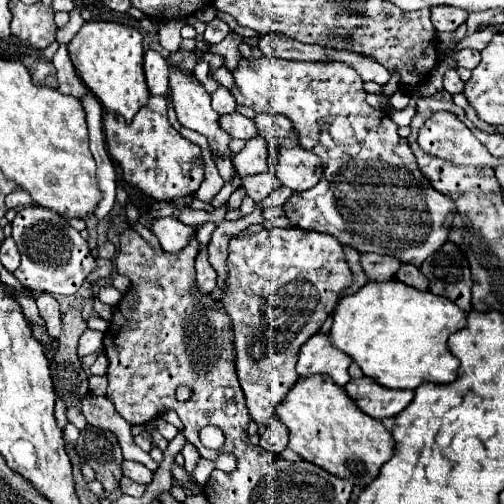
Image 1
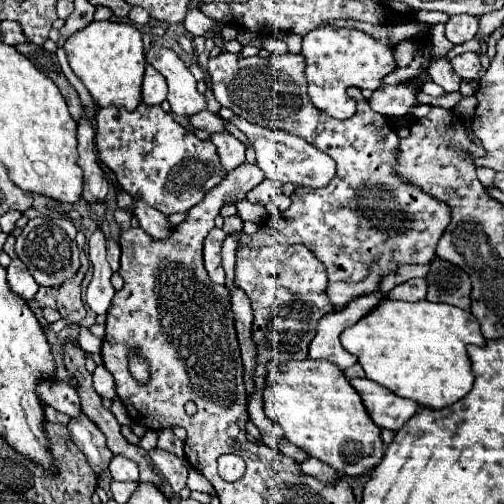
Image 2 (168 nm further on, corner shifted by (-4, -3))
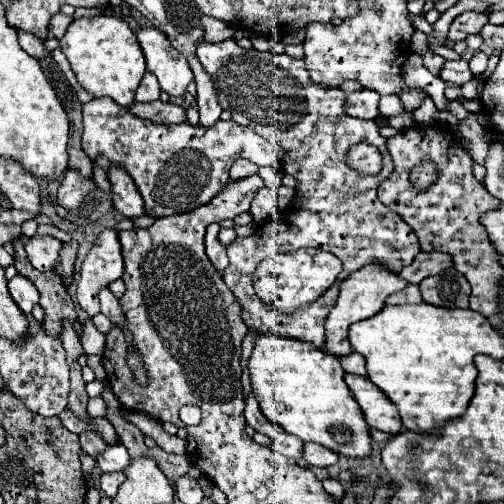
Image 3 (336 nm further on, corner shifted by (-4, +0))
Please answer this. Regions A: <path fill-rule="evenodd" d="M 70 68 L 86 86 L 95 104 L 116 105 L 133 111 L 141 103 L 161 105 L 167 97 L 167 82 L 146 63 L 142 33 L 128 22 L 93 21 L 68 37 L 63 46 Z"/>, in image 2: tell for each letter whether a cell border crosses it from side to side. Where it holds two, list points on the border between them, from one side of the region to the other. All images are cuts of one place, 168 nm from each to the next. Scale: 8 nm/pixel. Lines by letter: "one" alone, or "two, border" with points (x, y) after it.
A: two, border (146, 64), (141, 81), (141, 102)

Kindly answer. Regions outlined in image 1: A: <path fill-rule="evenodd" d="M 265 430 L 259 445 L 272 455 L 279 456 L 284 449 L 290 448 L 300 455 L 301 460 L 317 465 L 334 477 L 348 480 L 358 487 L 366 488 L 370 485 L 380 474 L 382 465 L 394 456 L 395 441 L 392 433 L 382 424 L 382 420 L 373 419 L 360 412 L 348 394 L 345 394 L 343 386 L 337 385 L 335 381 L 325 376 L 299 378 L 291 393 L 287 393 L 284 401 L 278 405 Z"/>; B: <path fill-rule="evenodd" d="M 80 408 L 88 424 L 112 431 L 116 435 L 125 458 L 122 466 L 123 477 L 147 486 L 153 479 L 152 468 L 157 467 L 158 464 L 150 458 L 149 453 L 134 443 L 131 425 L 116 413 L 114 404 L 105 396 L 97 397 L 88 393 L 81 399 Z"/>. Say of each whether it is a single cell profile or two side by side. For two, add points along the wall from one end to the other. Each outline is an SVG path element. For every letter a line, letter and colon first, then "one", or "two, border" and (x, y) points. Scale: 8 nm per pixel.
A: two, border (275, 413), (288, 430), (287, 447)
B: two, border (125, 460), (138, 460), (151, 468)

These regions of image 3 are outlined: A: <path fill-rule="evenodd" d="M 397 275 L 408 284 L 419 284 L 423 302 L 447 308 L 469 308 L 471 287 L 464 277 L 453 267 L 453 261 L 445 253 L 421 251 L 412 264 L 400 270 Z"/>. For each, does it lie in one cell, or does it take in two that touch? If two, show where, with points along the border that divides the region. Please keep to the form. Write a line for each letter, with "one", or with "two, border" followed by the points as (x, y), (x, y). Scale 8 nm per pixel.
A: two, border (452, 267), (427, 276), (418, 283)

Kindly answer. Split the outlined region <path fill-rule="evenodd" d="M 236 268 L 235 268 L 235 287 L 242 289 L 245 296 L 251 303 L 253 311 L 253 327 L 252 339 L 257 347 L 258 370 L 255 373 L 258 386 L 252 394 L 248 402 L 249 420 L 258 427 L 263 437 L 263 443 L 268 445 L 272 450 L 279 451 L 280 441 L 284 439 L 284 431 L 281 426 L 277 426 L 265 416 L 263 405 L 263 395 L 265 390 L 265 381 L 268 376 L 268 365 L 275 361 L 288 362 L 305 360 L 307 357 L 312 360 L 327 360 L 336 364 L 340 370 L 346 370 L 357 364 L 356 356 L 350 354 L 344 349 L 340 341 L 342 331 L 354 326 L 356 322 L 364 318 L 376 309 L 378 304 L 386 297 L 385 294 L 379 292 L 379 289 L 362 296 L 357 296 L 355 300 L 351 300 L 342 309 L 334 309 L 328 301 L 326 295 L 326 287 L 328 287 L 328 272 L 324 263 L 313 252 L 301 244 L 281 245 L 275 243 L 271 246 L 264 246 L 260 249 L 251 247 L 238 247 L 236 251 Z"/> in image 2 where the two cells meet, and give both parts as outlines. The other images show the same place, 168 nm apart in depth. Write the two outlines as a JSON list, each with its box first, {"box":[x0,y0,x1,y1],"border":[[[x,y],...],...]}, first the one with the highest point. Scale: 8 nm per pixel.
[{"box":[235,243,334,451],"border":[[[275,243],[260,249],[238,247],[236,251],[235,287],[242,289],[253,311],[252,339],[257,347],[258,386],[248,402],[249,420],[258,427],[263,443],[279,451],[284,431],[265,416],[263,395],[268,365],[275,361],[300,361],[307,358],[309,344],[316,335],[318,321],[334,310],[328,301],[328,272],[324,263],[301,244]]]},{"box":[307,289,385,370],"border":[[[376,289],[374,292],[357,296],[342,309],[334,309],[330,314],[323,316],[318,321],[316,335],[309,344],[307,357],[312,360],[327,360],[336,364],[340,370],[357,364],[356,356],[342,346],[340,341],[342,331],[370,314],[385,297],[385,294]]]}]

